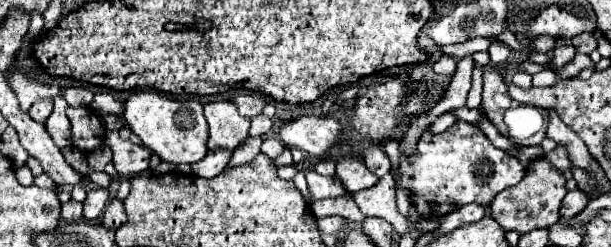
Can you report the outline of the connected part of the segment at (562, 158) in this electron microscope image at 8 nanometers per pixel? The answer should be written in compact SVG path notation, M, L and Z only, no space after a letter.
M557 145L557 147L553 151L556 154L544 154L543 158L550 161L550 163L559 170L571 170L573 164L569 160L566 148L563 145Z

